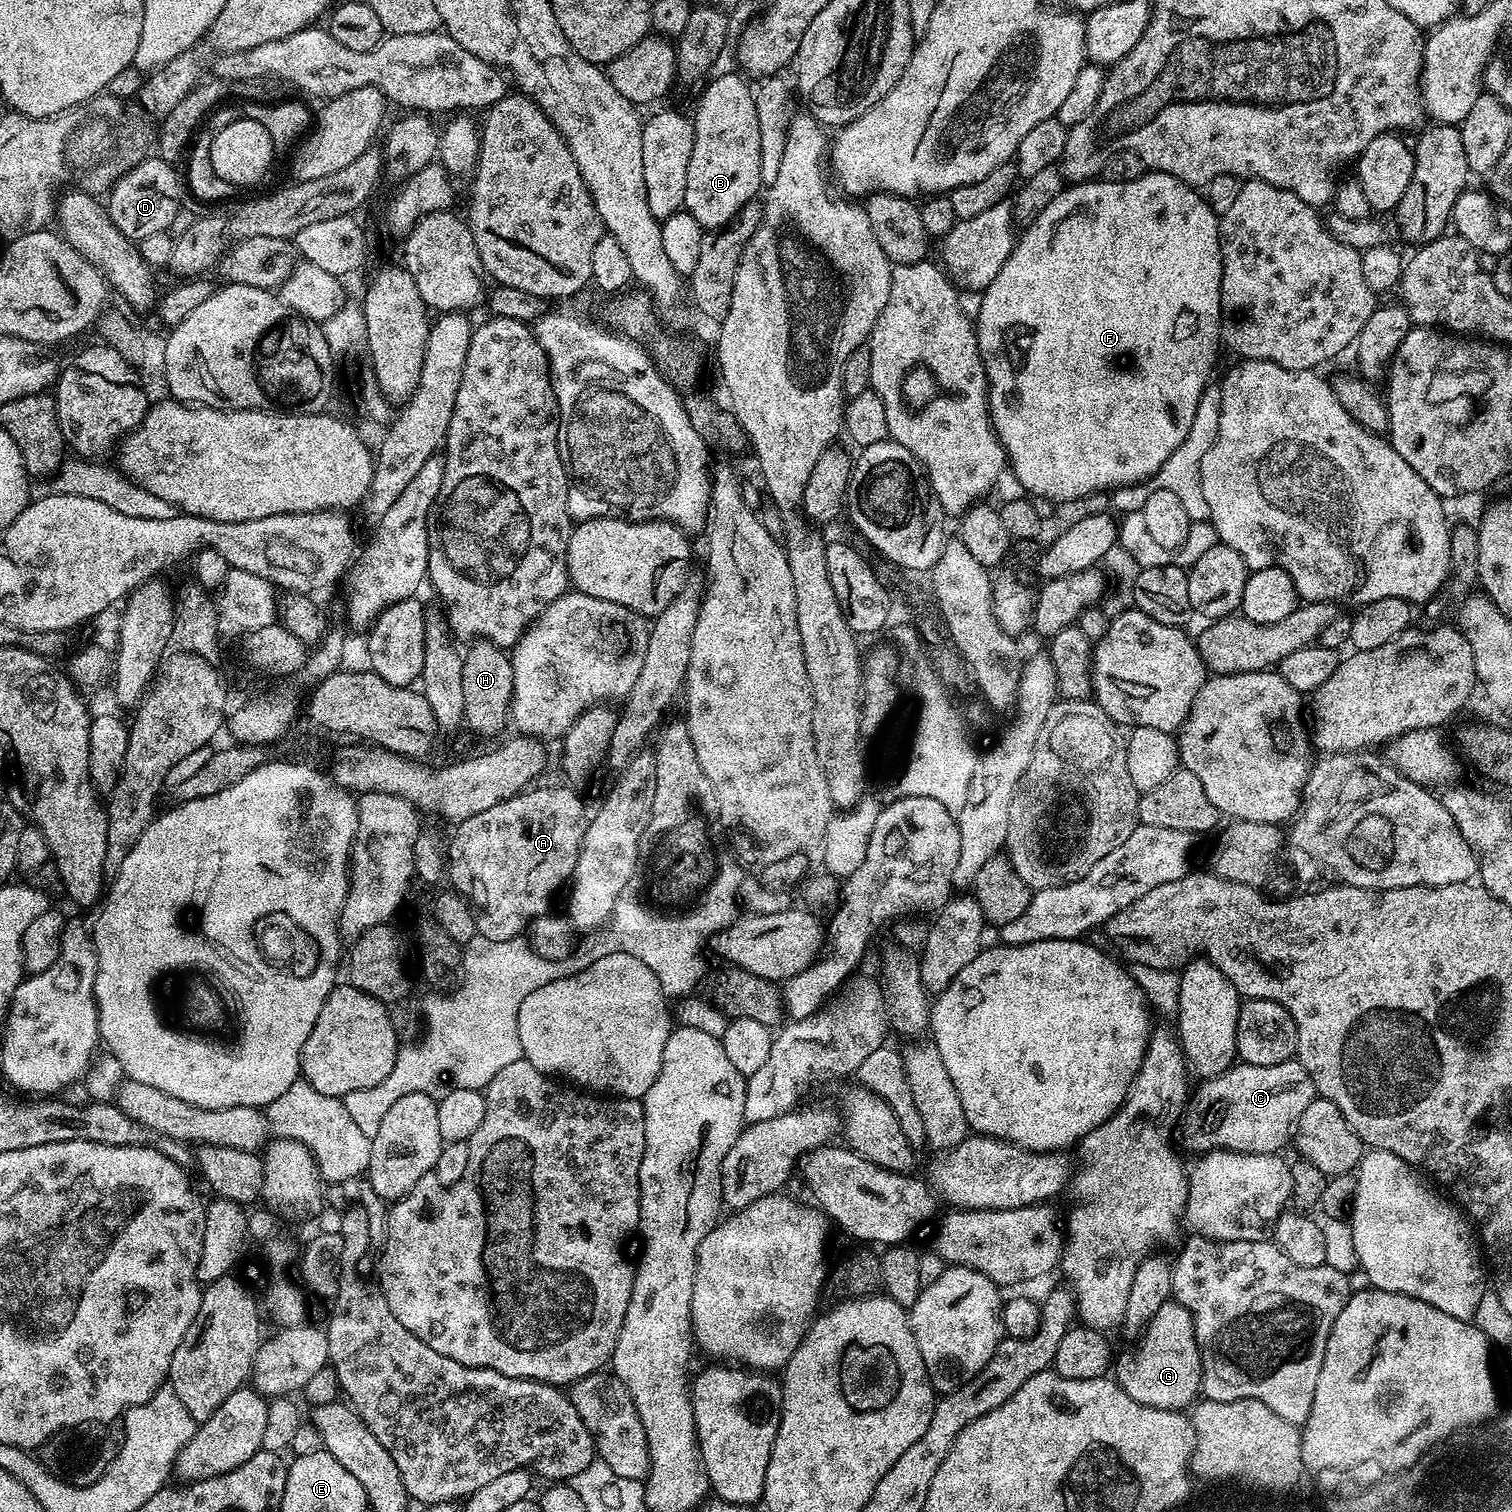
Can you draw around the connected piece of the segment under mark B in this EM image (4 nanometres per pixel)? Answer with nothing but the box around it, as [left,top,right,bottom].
[684,71,762,230]

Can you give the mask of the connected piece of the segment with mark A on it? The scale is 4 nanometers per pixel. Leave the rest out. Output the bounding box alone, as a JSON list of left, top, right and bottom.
[446,786,590,942]

